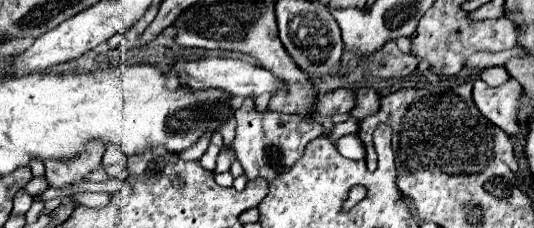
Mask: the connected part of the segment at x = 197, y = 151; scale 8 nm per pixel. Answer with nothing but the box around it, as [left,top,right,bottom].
[179,132,212,161]

